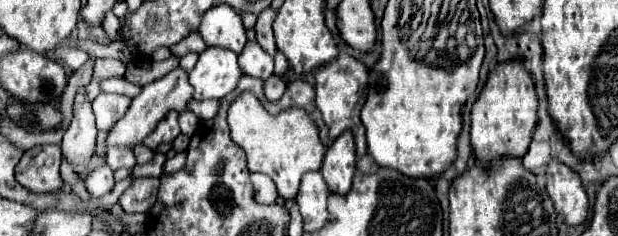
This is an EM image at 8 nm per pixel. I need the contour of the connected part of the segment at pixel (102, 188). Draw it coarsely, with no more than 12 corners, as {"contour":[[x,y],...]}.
{"contour":[[107,163],[93,169],[85,187],[93,197],[105,197],[115,185]]}

